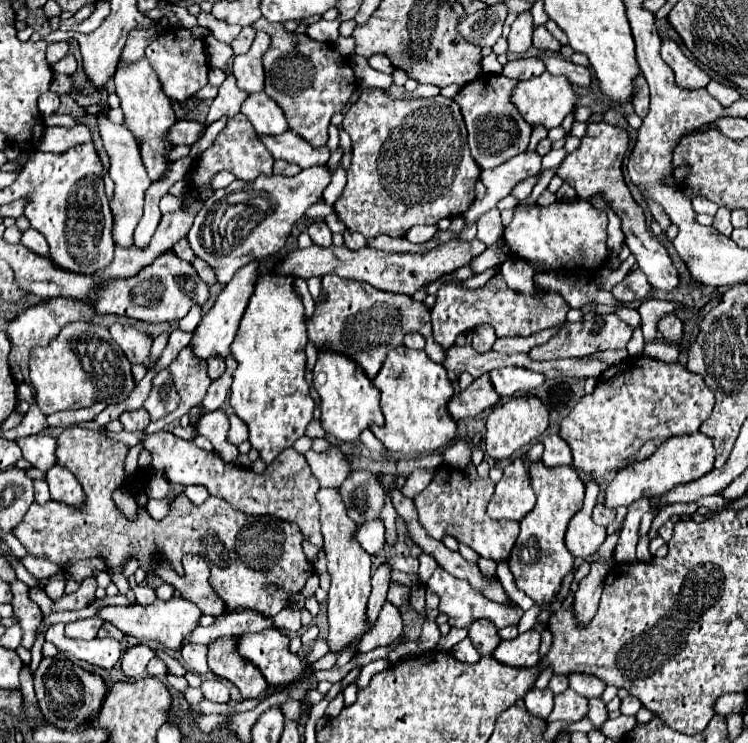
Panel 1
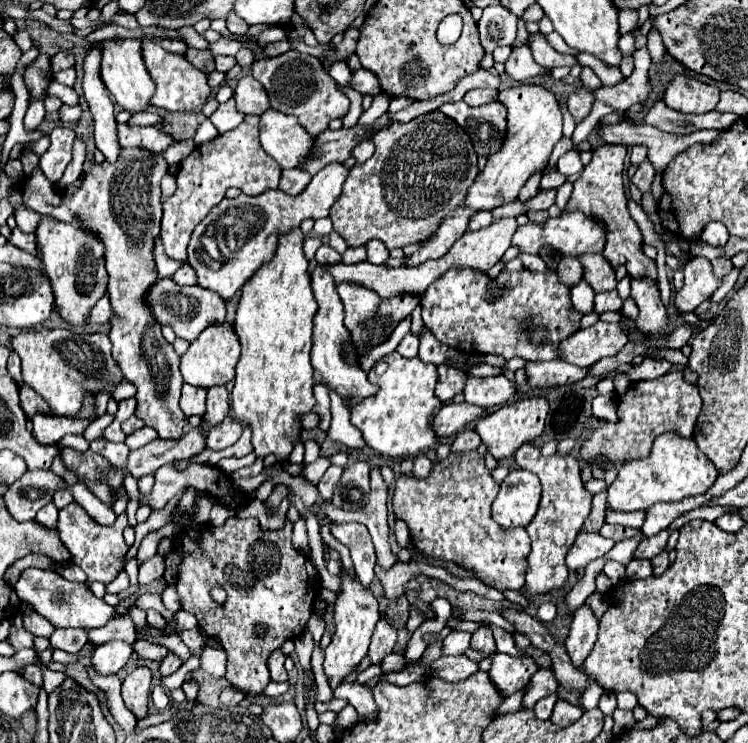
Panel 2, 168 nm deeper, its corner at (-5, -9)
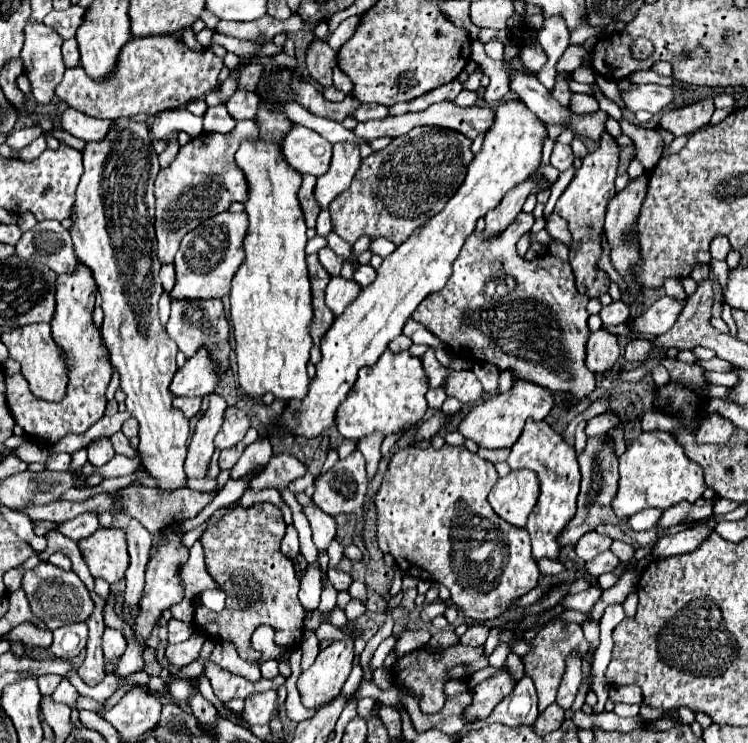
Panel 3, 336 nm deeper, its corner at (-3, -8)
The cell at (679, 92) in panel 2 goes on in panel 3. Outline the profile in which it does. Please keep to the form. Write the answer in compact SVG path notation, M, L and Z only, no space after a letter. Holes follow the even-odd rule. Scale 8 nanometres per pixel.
M713 99L697 101L697 103L691 103L691 105L683 105L683 107L665 111L661 121L659 121L659 125L679 137L679 135L697 131L699 127L707 125L711 115L713 115L713 111L715 111Z

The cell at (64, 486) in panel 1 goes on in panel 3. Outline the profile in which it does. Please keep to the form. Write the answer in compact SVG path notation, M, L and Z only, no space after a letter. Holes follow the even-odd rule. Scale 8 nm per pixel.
M101 527L93 535L79 539L77 547L81 549L81 555L95 579L105 579L107 583L123 579L129 565L123 529Z

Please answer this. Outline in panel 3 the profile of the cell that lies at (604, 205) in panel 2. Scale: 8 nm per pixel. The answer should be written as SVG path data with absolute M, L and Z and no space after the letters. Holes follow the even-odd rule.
M605 132L601 137L599 149L589 153L583 159L581 169L575 173L569 187L563 191L555 205L555 213L567 219L569 231L573 235L573 243L569 247L569 263L573 267L577 289L587 297L601 297L609 289L609 275L597 267L601 257L601 239L605 235L603 223L605 223L605 209L609 201L613 199L615 191L615 177L617 177L617 165L619 165L619 145L617 141Z

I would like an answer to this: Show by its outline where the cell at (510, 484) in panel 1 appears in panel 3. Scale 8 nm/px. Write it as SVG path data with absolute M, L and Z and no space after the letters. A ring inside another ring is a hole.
M521 469L501 477L489 493L493 511L515 527L525 527L539 495L539 479L533 471Z

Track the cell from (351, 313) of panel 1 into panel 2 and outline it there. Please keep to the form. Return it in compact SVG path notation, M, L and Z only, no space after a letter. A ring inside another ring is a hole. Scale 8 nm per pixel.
M337 284L337 294L345 306L345 326L351 330L353 340L359 346L359 352L367 354L367 348L363 346L367 332L361 328L363 328L365 320L375 316L375 310L377 310L381 298L375 292L363 288L359 284Z

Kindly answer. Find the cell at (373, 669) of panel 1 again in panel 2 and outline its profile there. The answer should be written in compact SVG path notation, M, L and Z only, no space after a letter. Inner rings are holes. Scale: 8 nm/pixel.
M343 682L337 690L333 690L335 698L345 698L359 714L359 720L367 722L367 720L375 720L379 710L377 704L373 700L373 692L367 684L359 684L359 682Z

